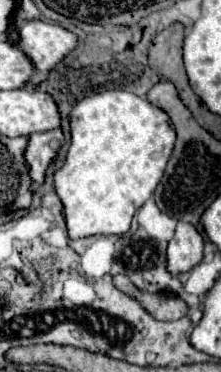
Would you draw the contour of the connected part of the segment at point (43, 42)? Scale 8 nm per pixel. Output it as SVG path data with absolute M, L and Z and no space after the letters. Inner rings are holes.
M32 19L20 27L20 45L30 61L34 61L34 77L28 83L28 87L32 87L40 83L58 61L78 47L78 35L56 23Z

